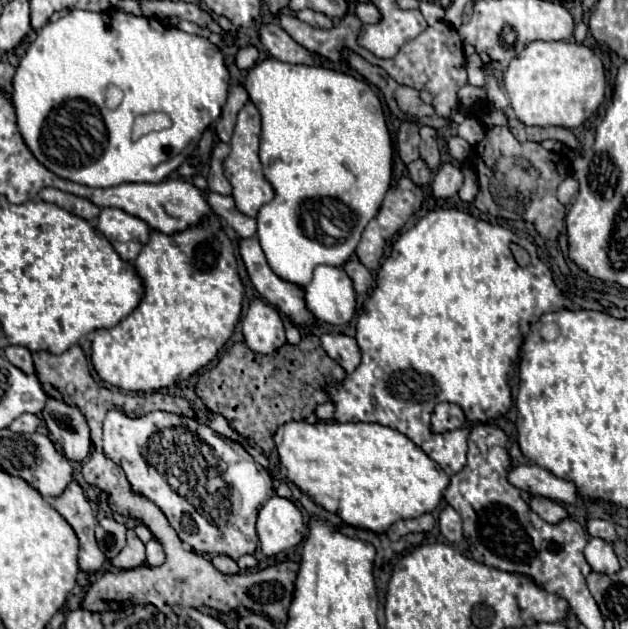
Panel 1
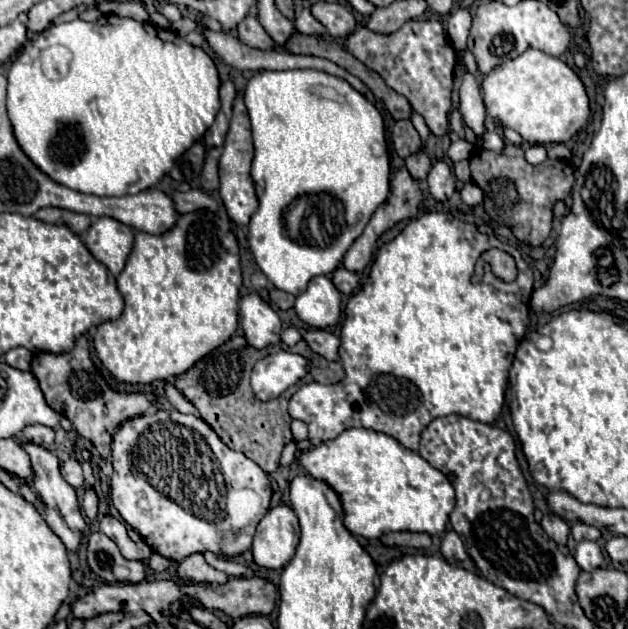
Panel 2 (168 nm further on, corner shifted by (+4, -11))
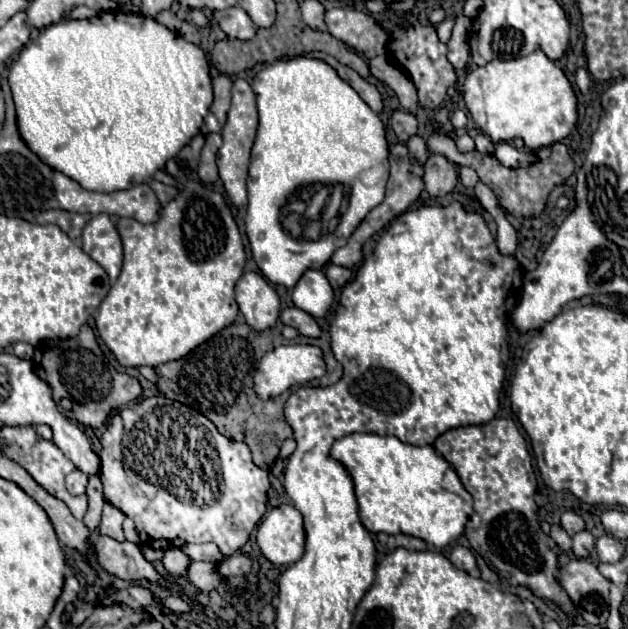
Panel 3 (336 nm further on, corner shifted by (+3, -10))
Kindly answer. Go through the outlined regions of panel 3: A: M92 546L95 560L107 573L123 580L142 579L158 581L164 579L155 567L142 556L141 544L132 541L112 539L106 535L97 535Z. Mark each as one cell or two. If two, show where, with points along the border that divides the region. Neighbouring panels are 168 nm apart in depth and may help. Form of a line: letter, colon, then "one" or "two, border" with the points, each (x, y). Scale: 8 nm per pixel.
A: one

